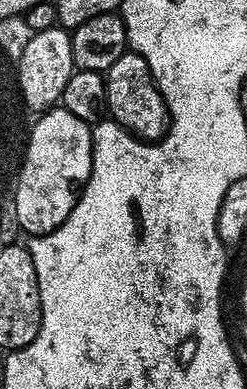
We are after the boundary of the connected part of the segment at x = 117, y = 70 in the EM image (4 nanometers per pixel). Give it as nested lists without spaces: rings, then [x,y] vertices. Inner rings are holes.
[[[126,50],[105,73],[106,109],[110,117],[146,142],[156,142],[164,136],[171,123],[166,97],[158,90],[150,74],[150,66],[139,53]]]

